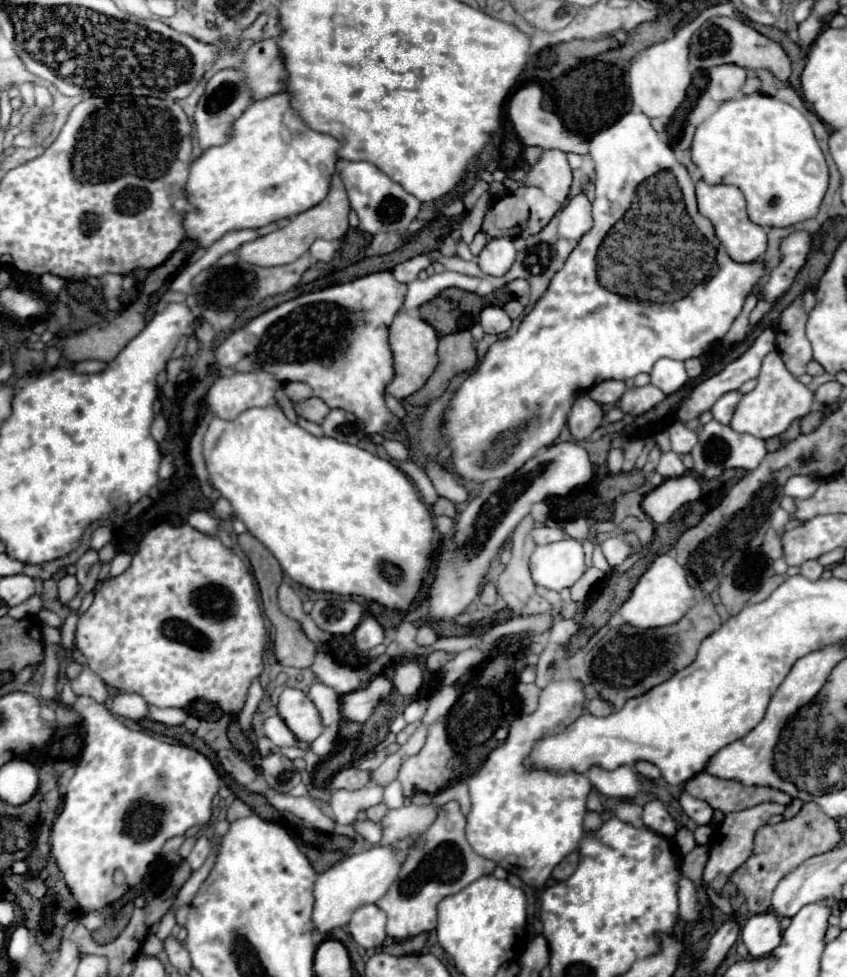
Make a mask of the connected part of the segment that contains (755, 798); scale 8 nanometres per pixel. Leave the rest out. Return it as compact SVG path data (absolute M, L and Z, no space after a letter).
M697 773L697 777L691 777L685 785L685 791L691 797L707 801L713 809L719 809L723 813L733 813L741 809L749 809L759 803L781 803L789 805L791 795L771 789L771 787L745 787L739 781L725 781L717 779L707 773Z

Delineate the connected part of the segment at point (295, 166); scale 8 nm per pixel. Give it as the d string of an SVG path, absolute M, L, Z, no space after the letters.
M287 93L253 101L245 113L233 123L229 141L219 147L209 147L189 167L189 179L185 185L185 197L193 205L193 211L185 213L183 229L185 237L193 239L199 247L211 247L229 231L259 229L271 221L283 217L295 217L305 209L321 203L329 191L329 181L335 173L337 149L341 147L331 135L311 131L291 109Z

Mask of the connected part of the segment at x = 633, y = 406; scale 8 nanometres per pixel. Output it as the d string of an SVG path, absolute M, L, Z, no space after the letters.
M645 385L645 387L629 387L619 401L619 407L623 413L629 415L643 415L645 411L649 411L651 407L655 407L657 403L661 403L665 399L665 393L661 393L661 389L657 389L655 385Z

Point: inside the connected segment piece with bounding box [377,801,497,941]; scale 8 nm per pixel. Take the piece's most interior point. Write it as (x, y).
(432, 872)

